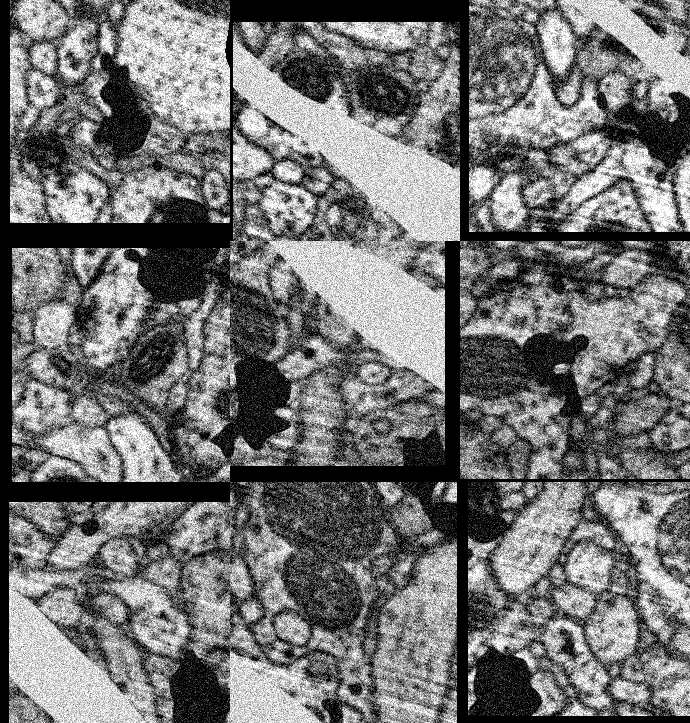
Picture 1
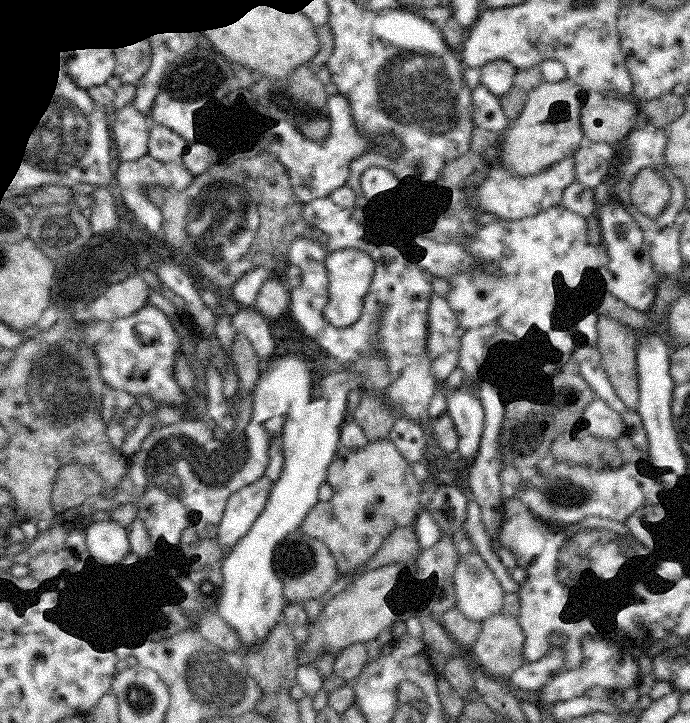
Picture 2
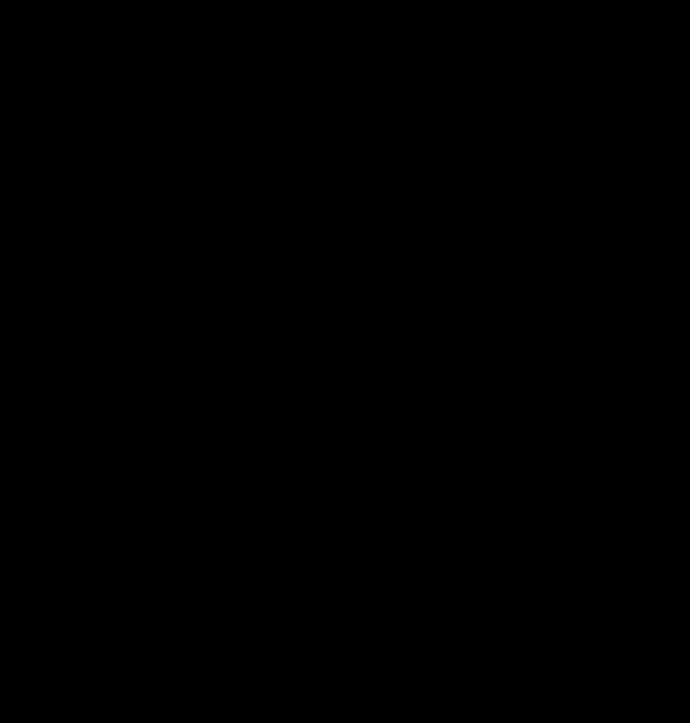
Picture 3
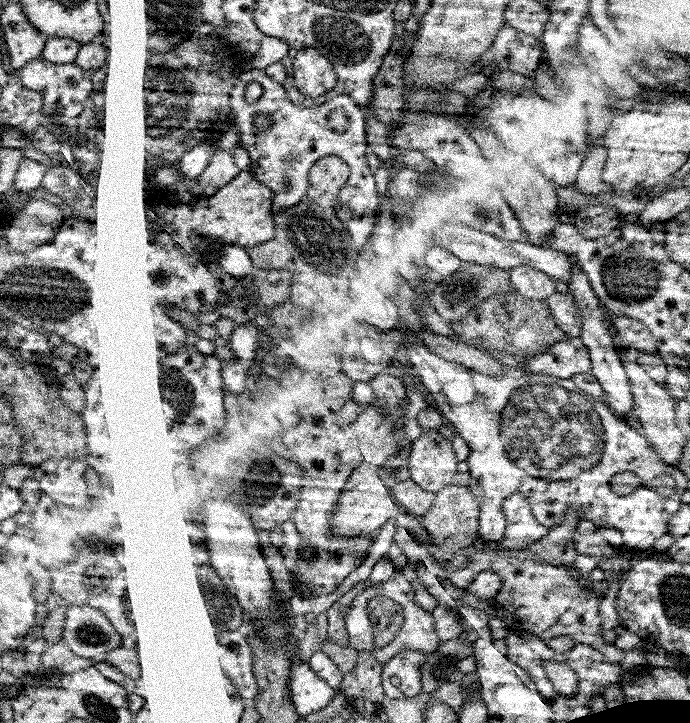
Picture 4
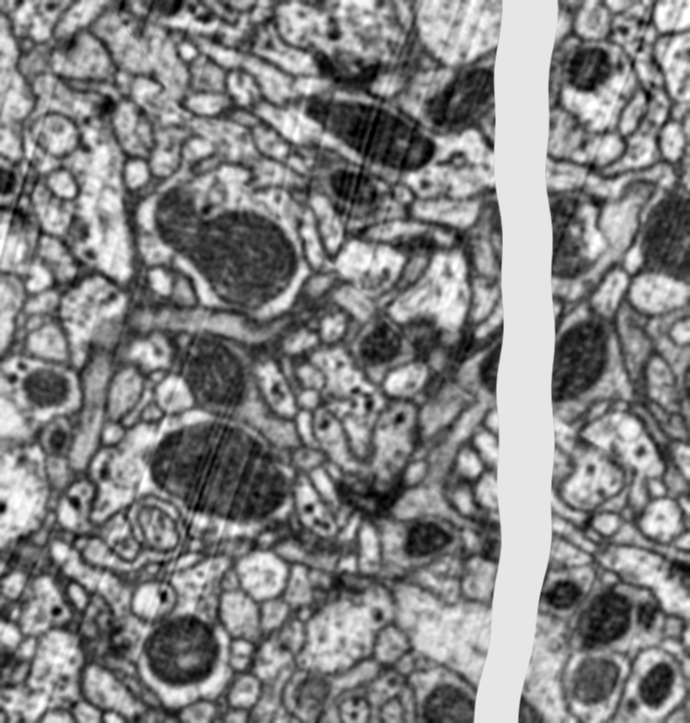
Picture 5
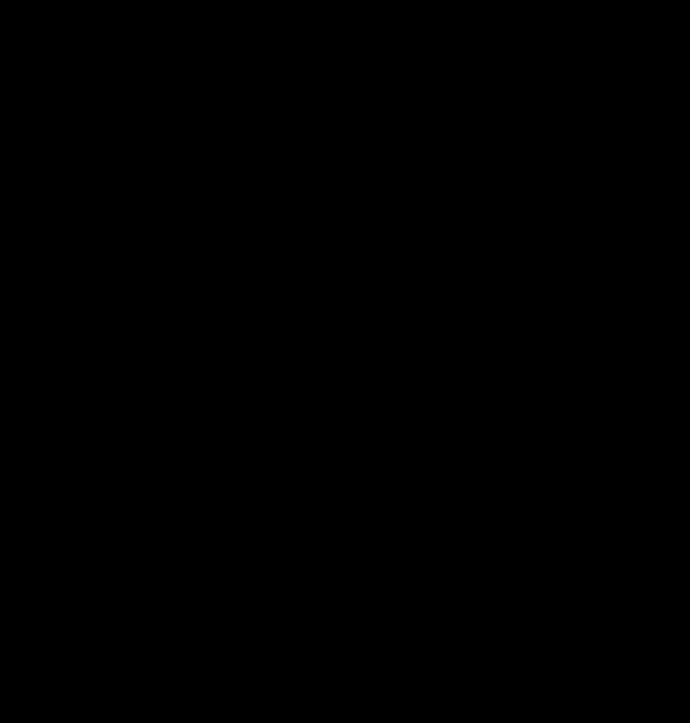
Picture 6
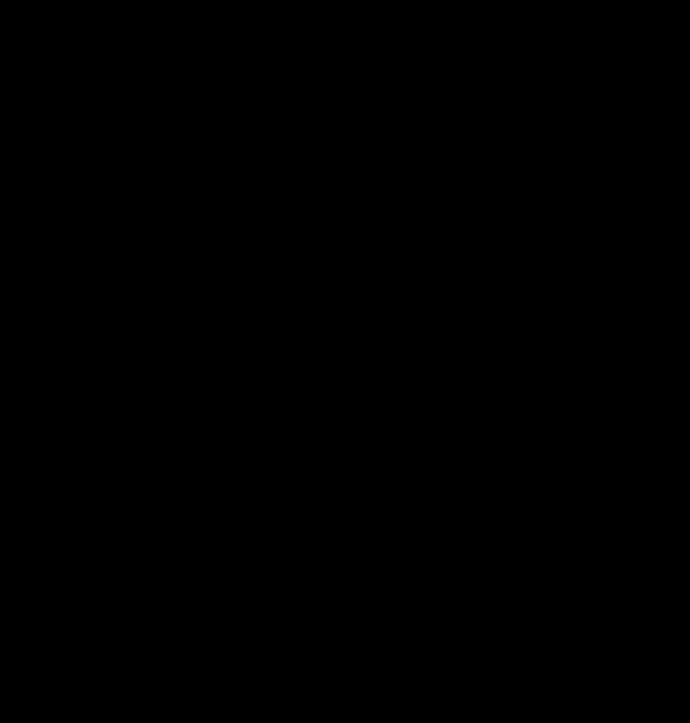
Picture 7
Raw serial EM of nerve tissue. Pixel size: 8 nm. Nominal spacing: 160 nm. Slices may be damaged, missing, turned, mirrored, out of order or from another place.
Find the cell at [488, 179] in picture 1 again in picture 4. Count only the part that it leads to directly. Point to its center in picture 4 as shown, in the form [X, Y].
[523, 530]

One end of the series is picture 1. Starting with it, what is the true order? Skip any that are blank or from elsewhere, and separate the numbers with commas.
1, 4, 2, 5

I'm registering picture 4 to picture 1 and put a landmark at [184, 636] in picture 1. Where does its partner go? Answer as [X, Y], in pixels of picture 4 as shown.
[661, 295]

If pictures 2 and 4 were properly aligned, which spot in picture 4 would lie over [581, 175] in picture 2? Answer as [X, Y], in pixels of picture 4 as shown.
[515, 32]

